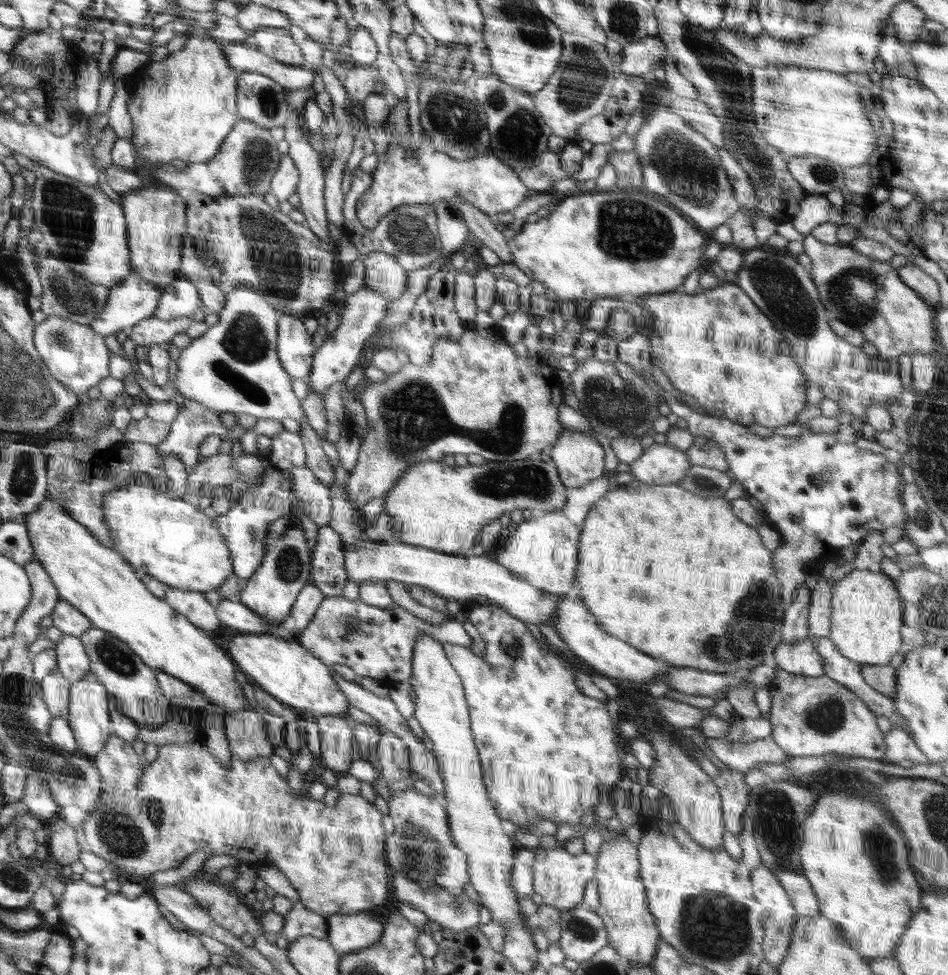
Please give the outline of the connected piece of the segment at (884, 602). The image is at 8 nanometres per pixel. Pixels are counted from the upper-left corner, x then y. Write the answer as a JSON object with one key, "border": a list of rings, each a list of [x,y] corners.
{"border":[[[852,570],[842,580],[835,583],[831,600],[830,632],[828,638],[836,648],[850,660],[860,665],[889,664],[892,656],[900,649],[903,642],[900,628],[903,625],[903,600],[895,582],[883,572],[870,570]]]}

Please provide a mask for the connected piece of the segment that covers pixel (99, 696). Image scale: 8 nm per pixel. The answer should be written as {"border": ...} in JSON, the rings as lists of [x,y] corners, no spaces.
{"border":[[[92,671],[70,685],[69,709],[66,714],[77,742],[77,751],[89,756],[98,754],[104,748],[108,737],[113,734],[113,728],[110,722],[109,694]]]}

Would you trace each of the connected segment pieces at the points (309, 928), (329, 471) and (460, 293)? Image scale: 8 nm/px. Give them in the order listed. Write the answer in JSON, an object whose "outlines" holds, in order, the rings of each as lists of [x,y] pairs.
{"outlines":[[[[300,901],[295,902],[284,914],[285,923],[281,930],[290,943],[301,936],[315,936],[326,939],[328,917],[306,908]]],[[[306,421],[300,423],[299,435],[302,437],[305,448],[305,466],[319,478],[326,488],[330,488],[331,482],[335,480],[334,471],[322,449],[319,436]]],[[[458,271],[455,274],[454,304],[457,315],[461,318],[464,329],[474,329],[473,320],[477,313],[474,276],[468,271]]]]}

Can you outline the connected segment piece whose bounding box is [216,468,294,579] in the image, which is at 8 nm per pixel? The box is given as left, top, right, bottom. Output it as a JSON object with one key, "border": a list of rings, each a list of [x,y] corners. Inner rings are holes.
{"border":[[[267,468],[254,489],[244,491],[244,495],[231,506],[226,515],[216,518],[219,534],[232,555],[234,575],[249,579],[260,568],[266,556],[264,543],[271,524],[282,517],[292,516],[294,496],[285,472],[278,468]]]}

